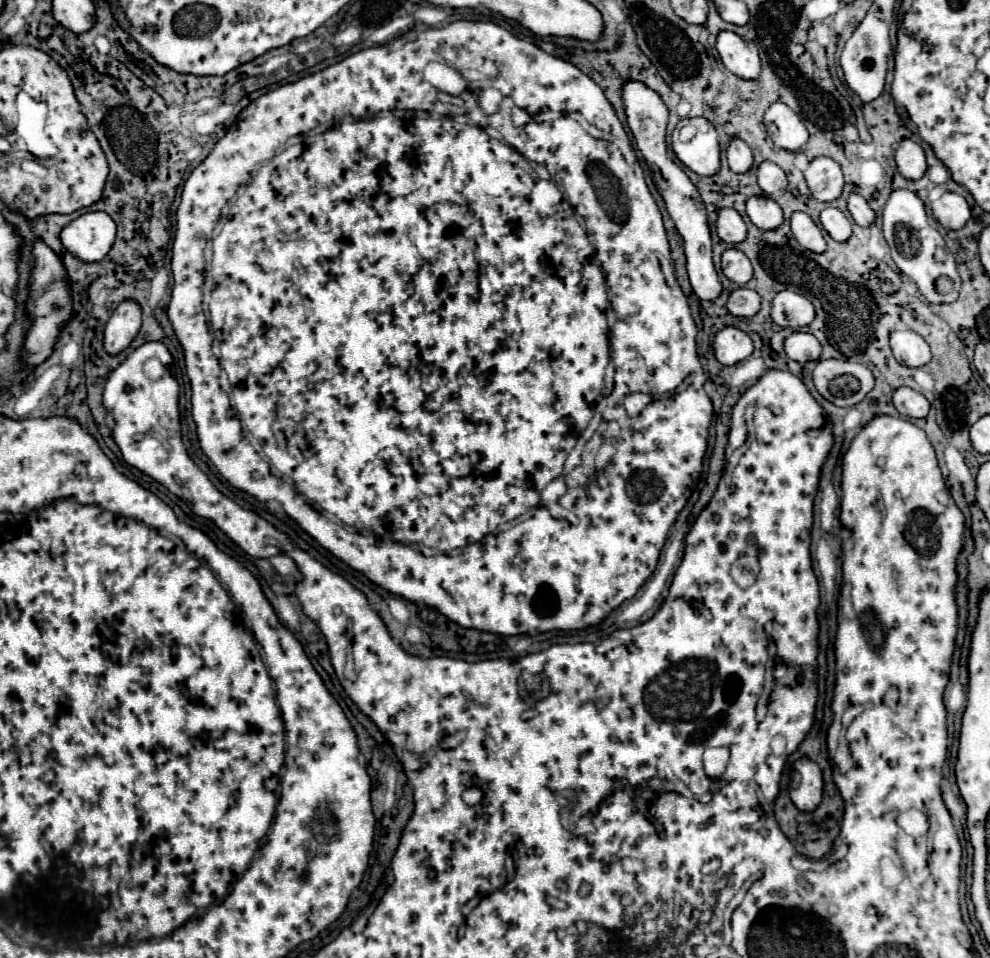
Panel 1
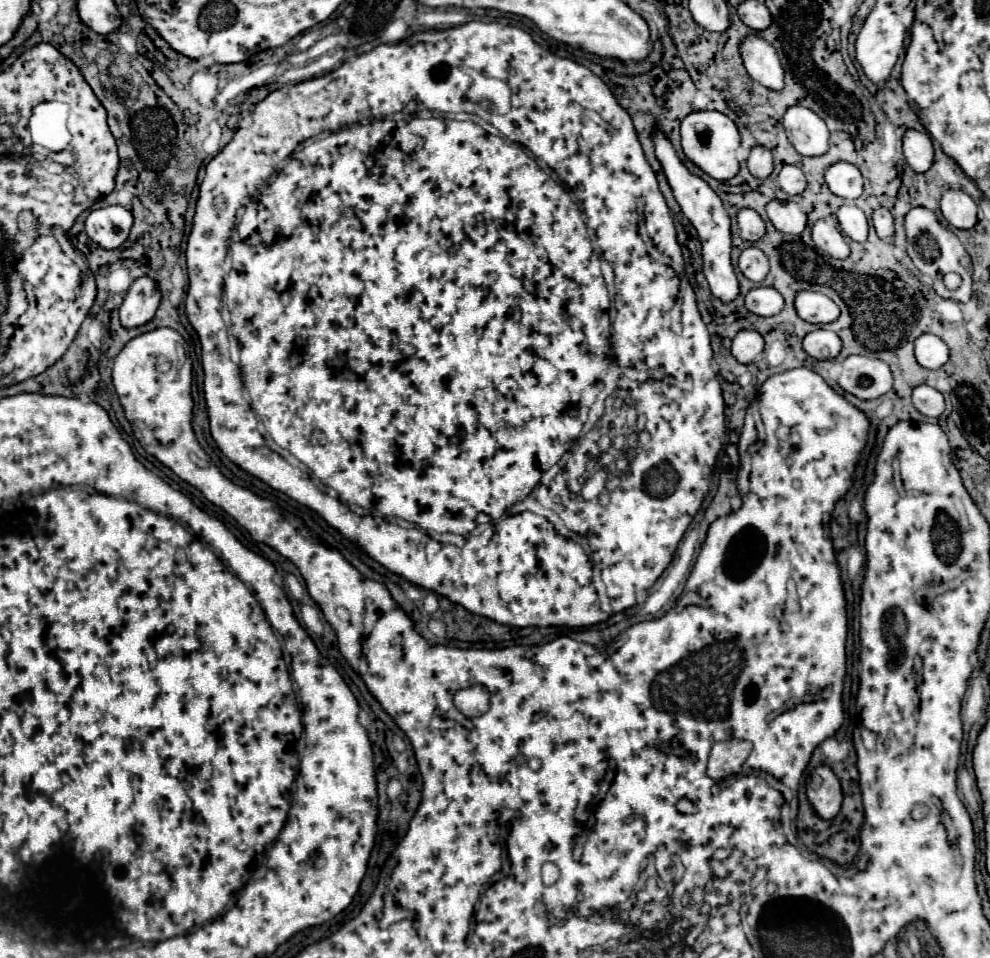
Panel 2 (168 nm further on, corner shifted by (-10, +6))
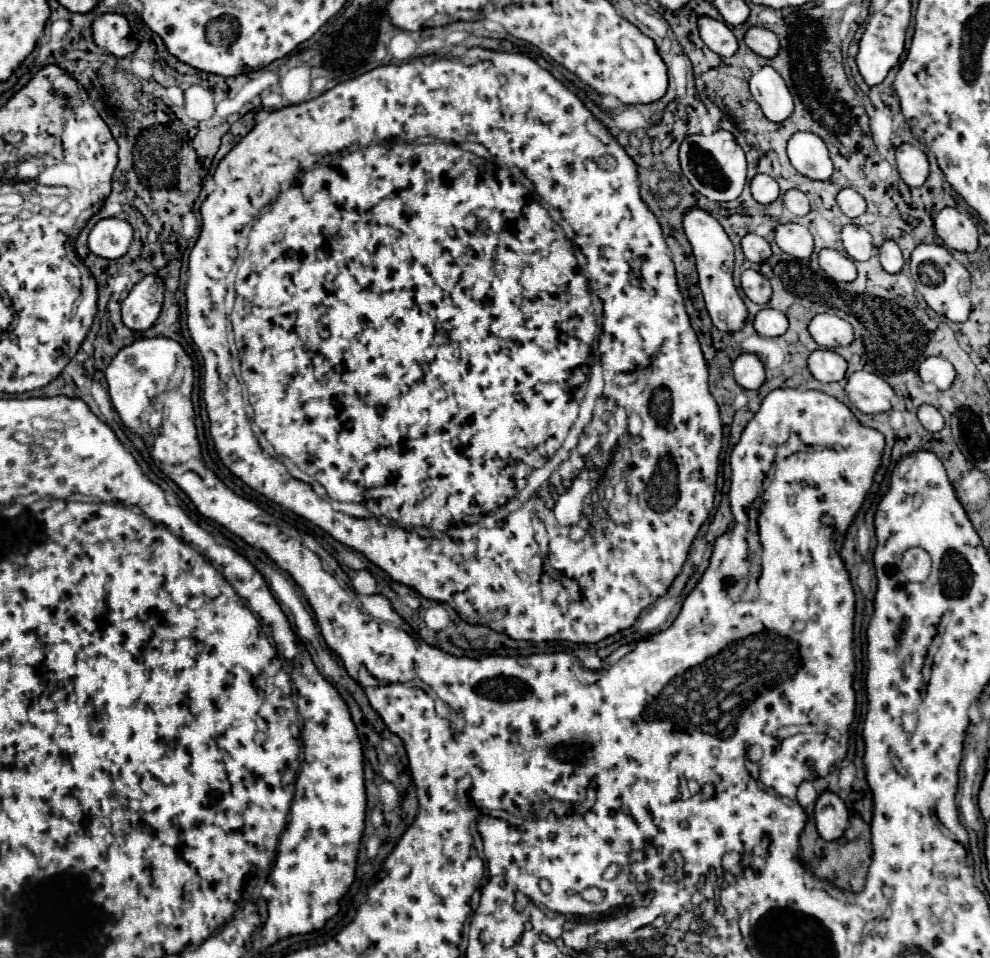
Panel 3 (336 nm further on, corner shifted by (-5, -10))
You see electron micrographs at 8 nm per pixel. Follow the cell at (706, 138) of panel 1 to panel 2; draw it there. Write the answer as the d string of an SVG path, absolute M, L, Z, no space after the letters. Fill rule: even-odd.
M692 112L682 120L682 150L688 160L692 160L702 172L716 180L730 180L738 174L738 158L736 150L740 146L740 134L736 130L736 124L720 114L720 112ZM696 126L704 126L706 130L696 130Z

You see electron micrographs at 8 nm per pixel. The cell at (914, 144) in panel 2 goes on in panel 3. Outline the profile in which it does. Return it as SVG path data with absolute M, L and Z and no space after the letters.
M901 144L897 148L897 170L905 184L923 186L929 174L929 162L925 152L911 144Z

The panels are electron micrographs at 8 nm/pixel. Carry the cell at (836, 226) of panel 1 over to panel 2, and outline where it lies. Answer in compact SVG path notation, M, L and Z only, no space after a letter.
M844 204L838 208L838 222L840 228L856 242L864 242L868 236L868 220L864 212L854 204Z

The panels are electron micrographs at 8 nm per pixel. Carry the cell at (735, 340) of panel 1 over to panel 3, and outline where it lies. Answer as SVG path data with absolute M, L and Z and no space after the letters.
M741 354L733 362L733 376L745 390L757 390L765 382L765 366L755 354Z

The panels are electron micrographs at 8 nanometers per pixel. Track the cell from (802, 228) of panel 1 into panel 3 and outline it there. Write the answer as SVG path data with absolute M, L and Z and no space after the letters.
M821 250L819 264L835 282L853 282L857 278L857 268L853 260L839 254L837 250Z

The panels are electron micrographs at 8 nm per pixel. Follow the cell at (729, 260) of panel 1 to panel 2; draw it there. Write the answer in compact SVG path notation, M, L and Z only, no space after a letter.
M750 246L746 250L742 250L740 260L738 260L738 268L740 272L752 280L752 282L762 282L768 274L768 258L762 250Z

